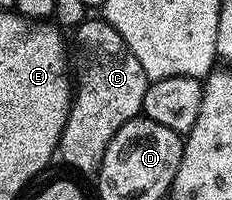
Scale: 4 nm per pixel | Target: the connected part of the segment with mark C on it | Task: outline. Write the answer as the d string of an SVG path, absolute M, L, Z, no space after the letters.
M88 17L81 26L74 28L75 35L75 71L73 70L73 98L69 117L65 121L65 129L59 138L58 158L64 159L75 171L83 175L94 176L98 172L101 161L105 157L105 149L109 149L109 141L117 137L117 129L129 121L140 118L145 101L145 89L148 77L145 69L141 69L141 61L133 57L129 45L102 17Z

